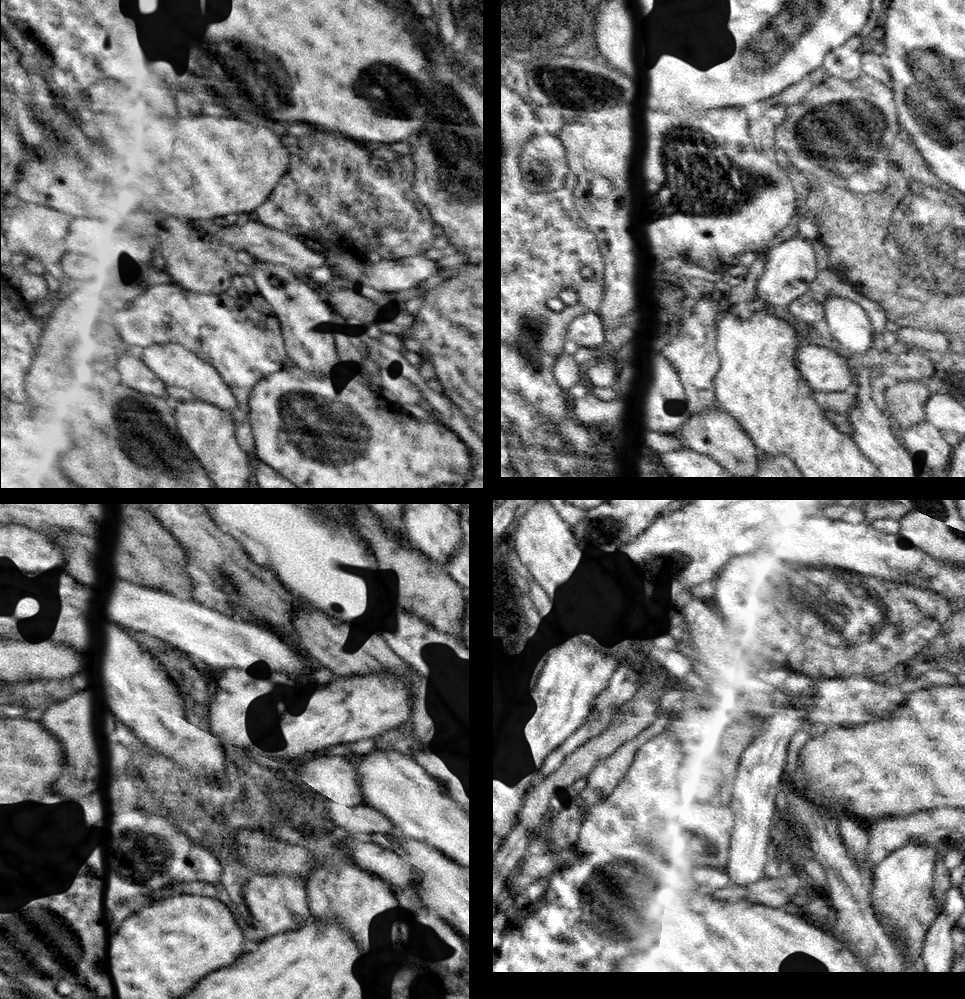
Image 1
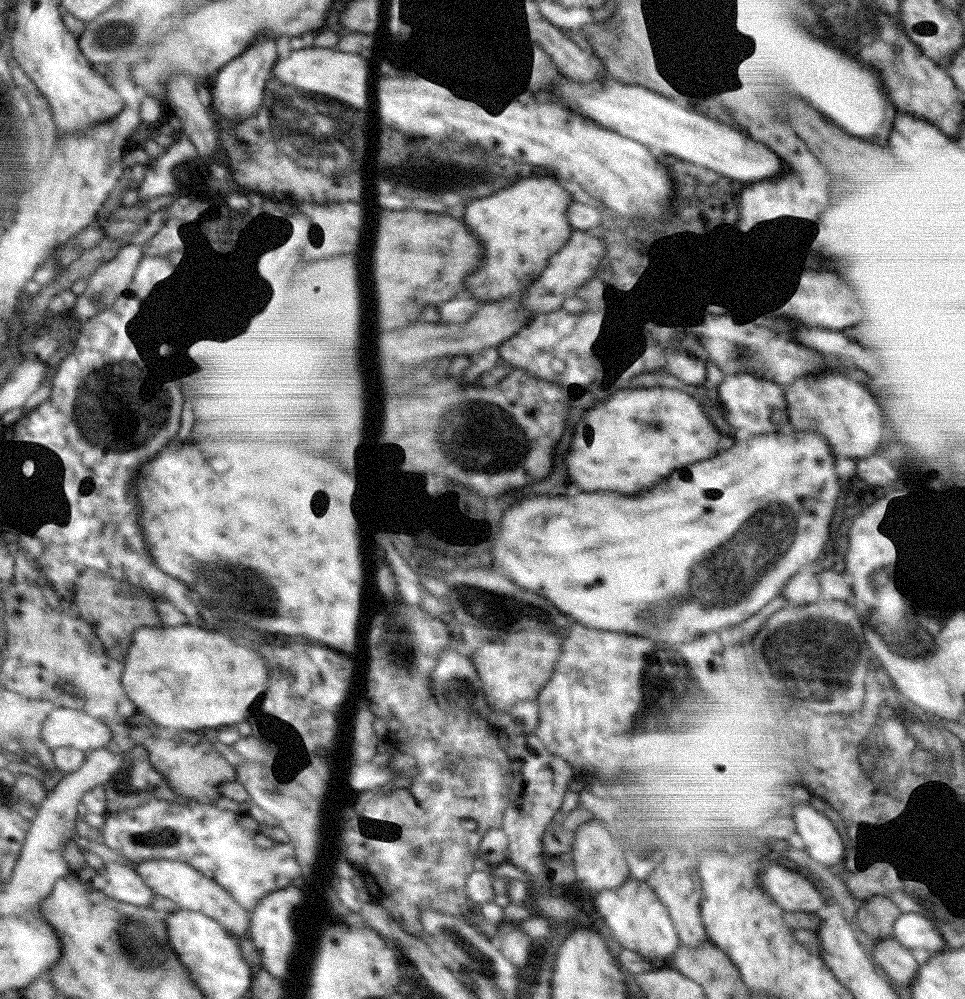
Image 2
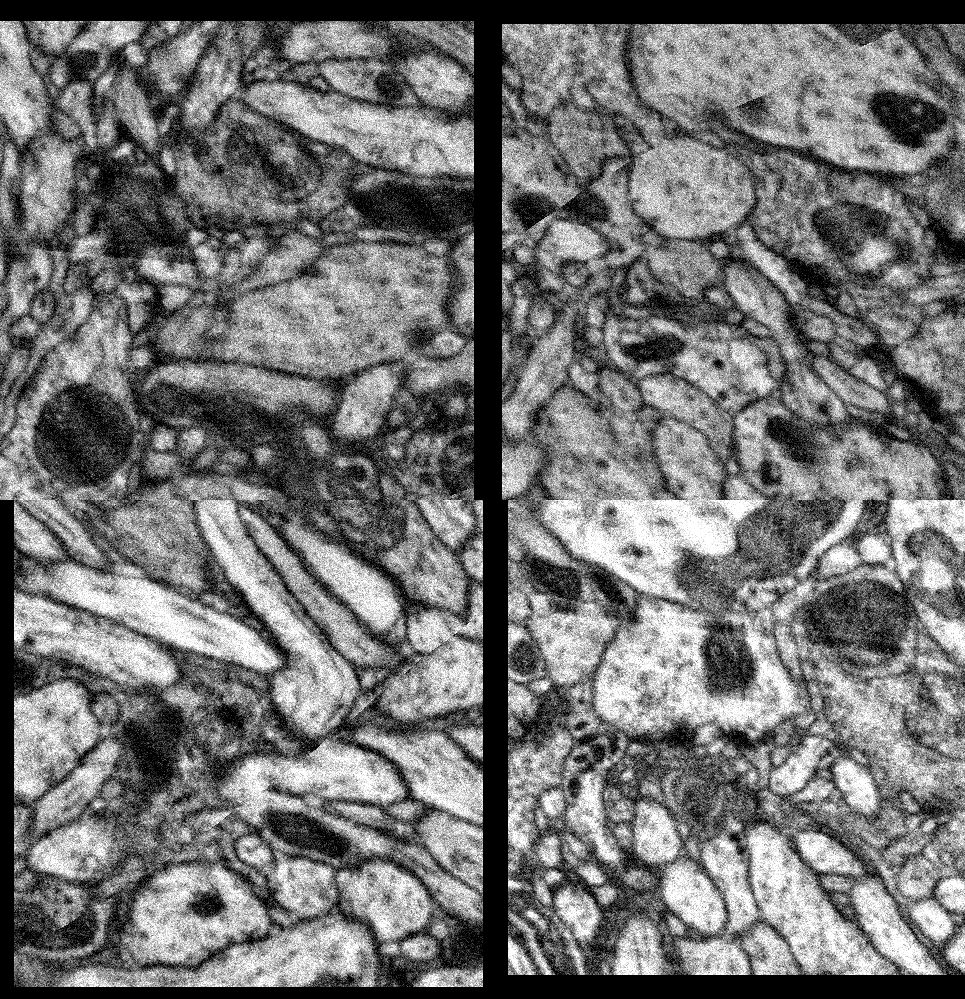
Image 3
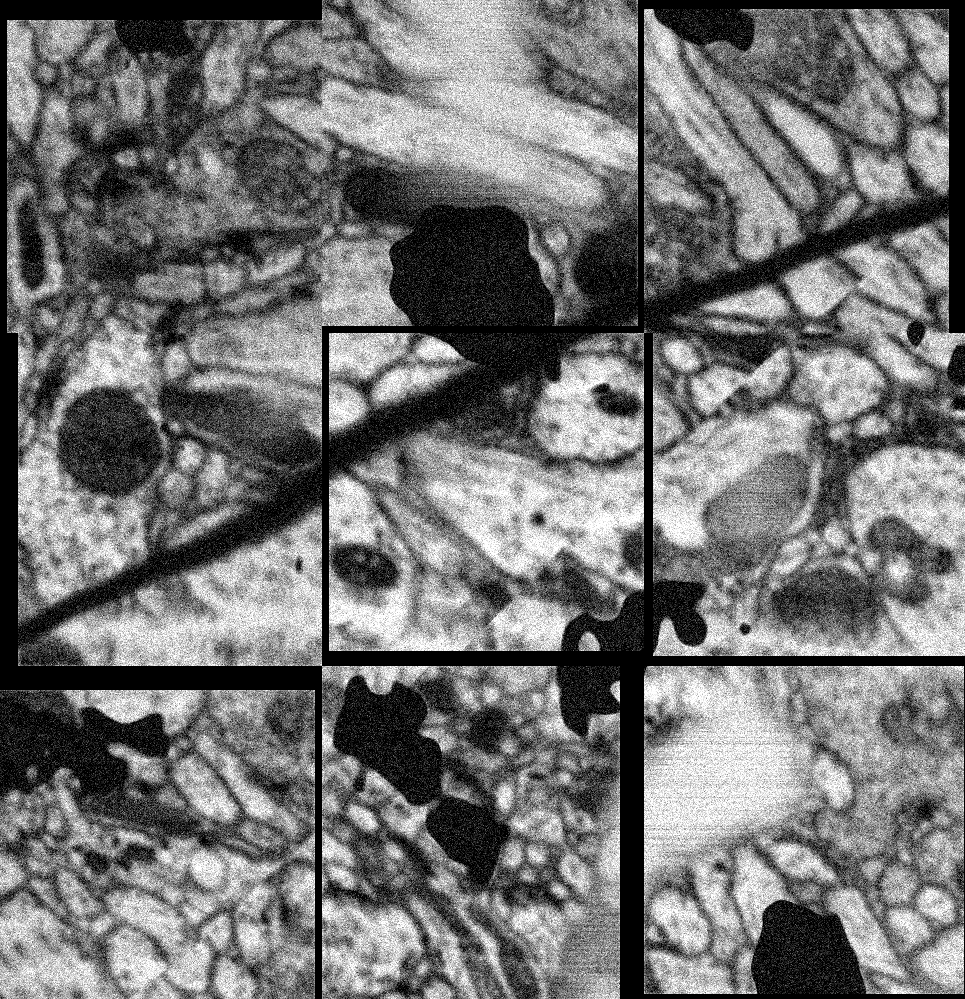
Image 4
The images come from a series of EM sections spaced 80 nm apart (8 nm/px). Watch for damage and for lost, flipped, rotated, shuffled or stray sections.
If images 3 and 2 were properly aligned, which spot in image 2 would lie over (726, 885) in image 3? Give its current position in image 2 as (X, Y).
(676, 919)

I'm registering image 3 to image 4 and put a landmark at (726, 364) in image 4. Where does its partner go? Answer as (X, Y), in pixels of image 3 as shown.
(303, 860)

